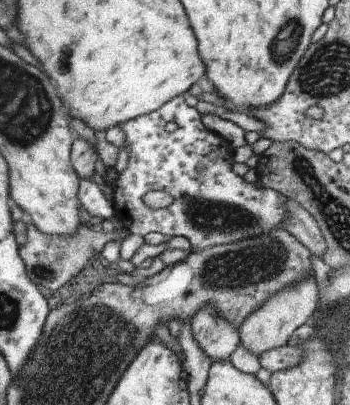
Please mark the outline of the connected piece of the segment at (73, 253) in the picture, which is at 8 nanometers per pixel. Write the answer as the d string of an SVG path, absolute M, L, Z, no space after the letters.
M23 217L25 227L27 227L27 241L23 247L19 246L19 257L25 265L27 277L31 283L46 287L49 291L55 291L64 283L67 283L71 277L75 277L77 273L84 269L87 261L95 255L100 253L106 242L118 241L125 239L125 229L112 229L110 232L104 233L102 231L91 231L85 225L79 225L77 231L73 235L43 235L41 231L37 231L31 222Z

